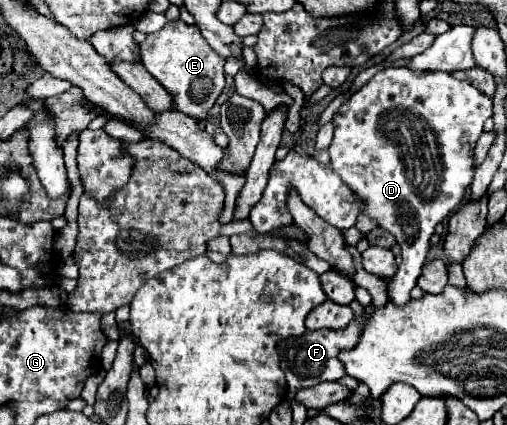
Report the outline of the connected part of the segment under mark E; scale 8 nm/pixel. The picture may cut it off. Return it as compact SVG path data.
M182 20L168 22L162 30L150 34L142 44L142 64L146 70L166 88L172 96L174 110L192 116L198 122L210 118L210 108L216 104L224 82L224 60L202 38L196 26L188 26Z

